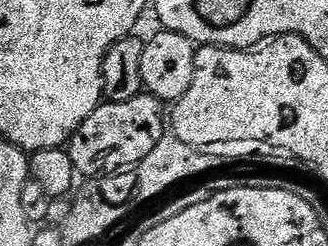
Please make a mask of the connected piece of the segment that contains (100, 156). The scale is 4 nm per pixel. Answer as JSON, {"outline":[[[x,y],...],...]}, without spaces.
{"outline":[[[150,94],[129,98],[129,102],[104,102],[71,136],[66,145],[76,173],[83,178],[111,176],[140,164],[165,135],[165,108]]]}

